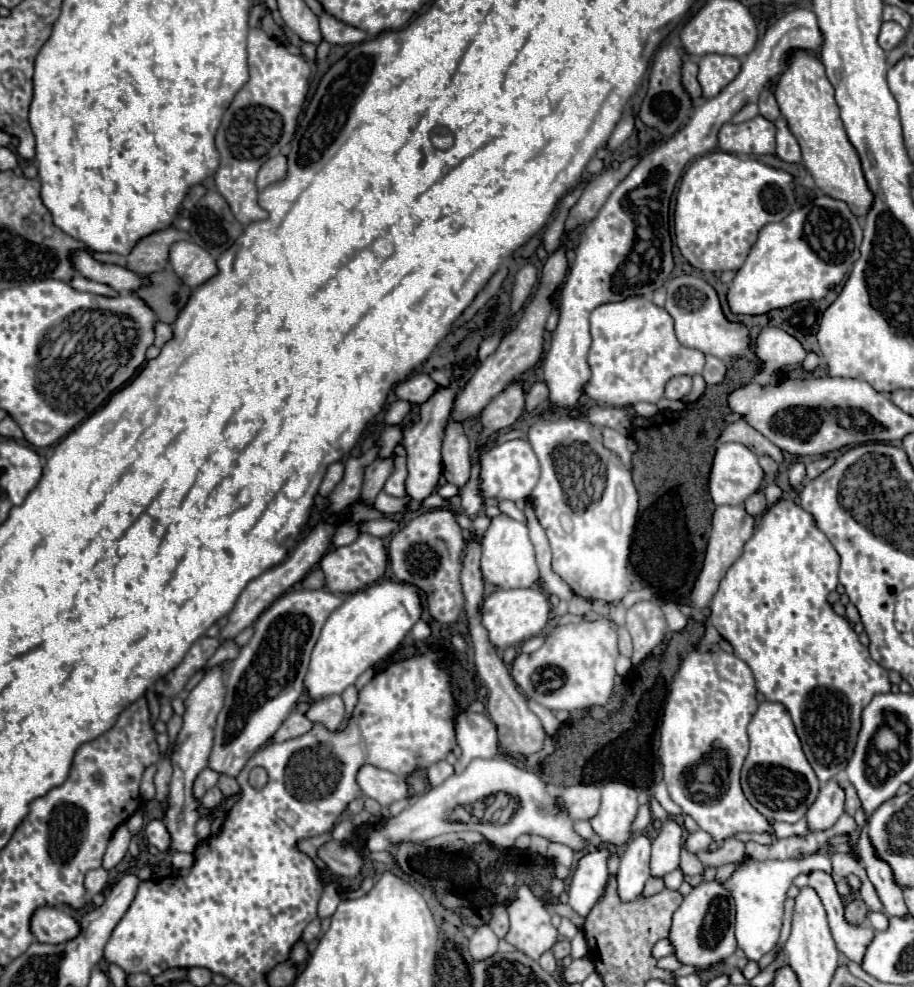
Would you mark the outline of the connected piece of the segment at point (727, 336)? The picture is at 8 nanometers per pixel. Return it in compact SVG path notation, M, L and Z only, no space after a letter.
M677 276L667 284L667 300L665 310L675 320L675 332L683 346L695 348L703 354L711 354L729 362L733 358L741 358L751 350L751 336L749 328L741 322L729 322L723 314L719 296L715 288L697 276Z

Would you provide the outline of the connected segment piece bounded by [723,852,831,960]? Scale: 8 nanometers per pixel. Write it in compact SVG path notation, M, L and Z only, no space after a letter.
M817 852L811 856L803 856L799 860L765 860L765 862L759 862L753 858L743 858L737 864L735 872L723 882L723 886L731 892L731 896L735 900L737 944L749 960L761 960L763 954L771 952L777 946L787 890L801 870L813 870L813 868L831 872L829 856Z

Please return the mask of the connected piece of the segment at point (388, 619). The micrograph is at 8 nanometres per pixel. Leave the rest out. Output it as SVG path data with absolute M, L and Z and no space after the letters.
M375 582L369 588L349 594L327 618L311 652L309 670L303 680L309 698L319 700L331 694L341 694L347 686L355 684L369 666L387 658L401 644L419 618L421 602L417 586L405 582Z

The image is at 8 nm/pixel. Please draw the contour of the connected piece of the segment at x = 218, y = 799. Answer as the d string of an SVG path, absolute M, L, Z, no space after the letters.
M217 786L211 788L211 790L207 790L205 796L201 798L201 806L207 808L207 810L215 810L215 808L219 808L221 802L223 802L223 794L221 794L221 790L219 790Z

